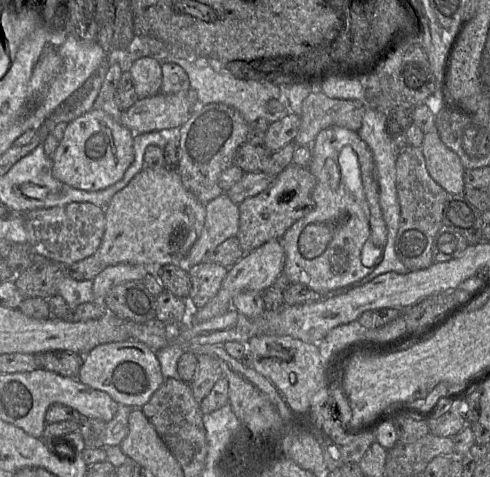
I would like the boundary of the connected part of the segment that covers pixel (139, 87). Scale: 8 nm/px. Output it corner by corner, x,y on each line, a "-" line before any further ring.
142,57
133,62
129,73
138,99
158,94
162,86
161,64
151,57

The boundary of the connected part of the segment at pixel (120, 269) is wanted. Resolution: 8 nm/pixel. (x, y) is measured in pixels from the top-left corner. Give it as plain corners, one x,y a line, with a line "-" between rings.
125,263
105,267
93,279
93,303
105,307
105,296
112,287
125,281
142,281
148,272
144,266

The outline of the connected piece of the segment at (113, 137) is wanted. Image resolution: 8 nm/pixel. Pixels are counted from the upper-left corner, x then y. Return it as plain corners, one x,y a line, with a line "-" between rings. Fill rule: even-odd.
98,109
66,123
52,160
54,178
72,188
99,191
120,181
134,160
133,133

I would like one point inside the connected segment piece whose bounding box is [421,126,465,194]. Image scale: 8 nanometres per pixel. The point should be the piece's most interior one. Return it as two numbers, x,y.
444,166

